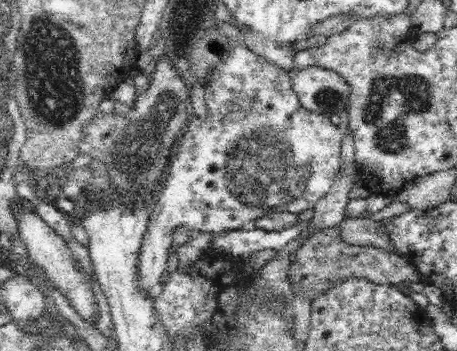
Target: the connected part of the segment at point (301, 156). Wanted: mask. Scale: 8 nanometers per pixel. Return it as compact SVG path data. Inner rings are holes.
M219 21L219 23L217 23L217 29L230 41L230 53L225 59L219 61L220 63L211 73L211 78L204 87L204 96L207 102L207 117L197 117L193 115L191 121L188 121L185 127L183 138L178 143L178 146L175 147L171 170L168 173L169 177L166 179L163 190L157 194L157 199L152 206L147 231L142 239L139 250L137 282L139 282L139 288L141 288L143 292L147 292L147 295L156 294L162 283L161 277L163 271L167 269L169 249L172 246L175 228L185 226L191 231L195 230L197 232L219 234L231 230L239 230L247 221L256 221L257 217L266 216L273 210L299 214L306 209L314 209L319 199L331 189L335 173L337 173L337 169L341 167L341 147L344 133L339 126L334 125L330 120L330 116L327 114L315 113L305 109L305 107L301 105L297 94L293 92L292 79L290 78L289 72L270 63L270 61L265 60L265 58L256 55L251 52L247 46L240 43L241 32L238 27L233 27L233 25L229 23Z

